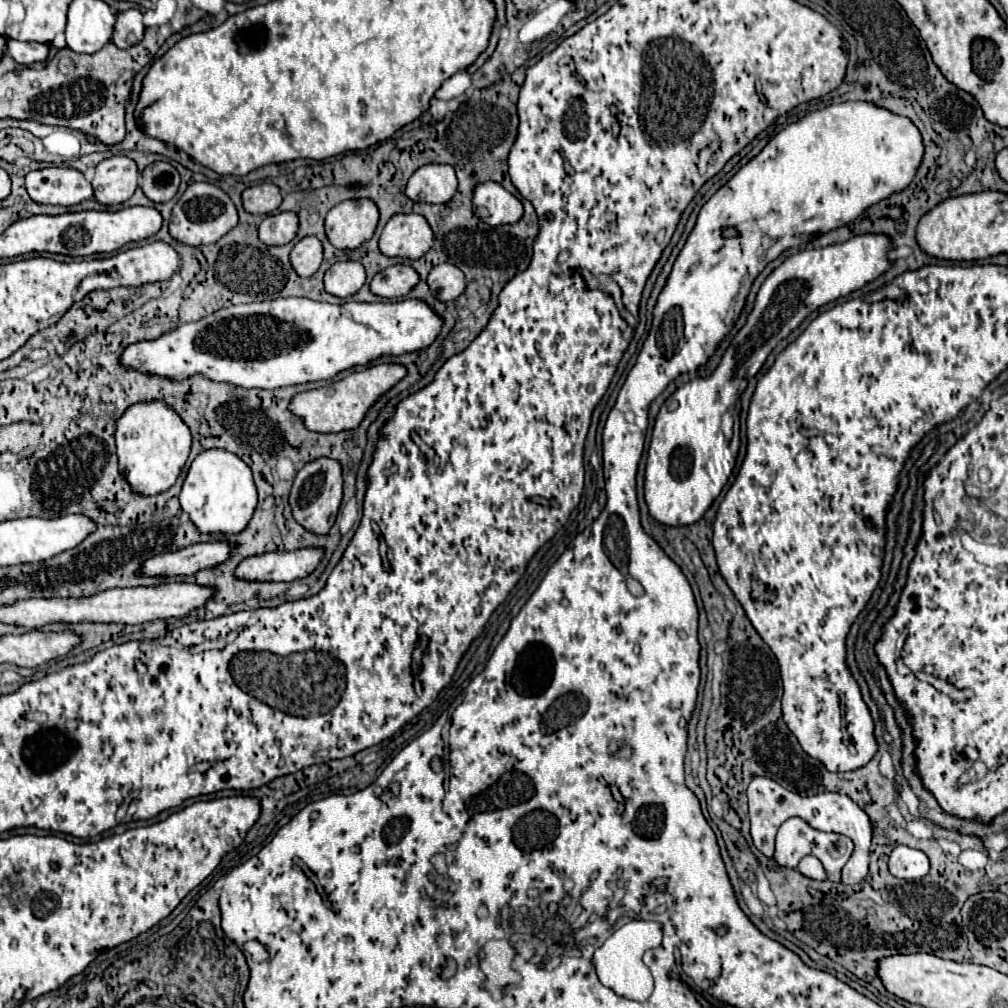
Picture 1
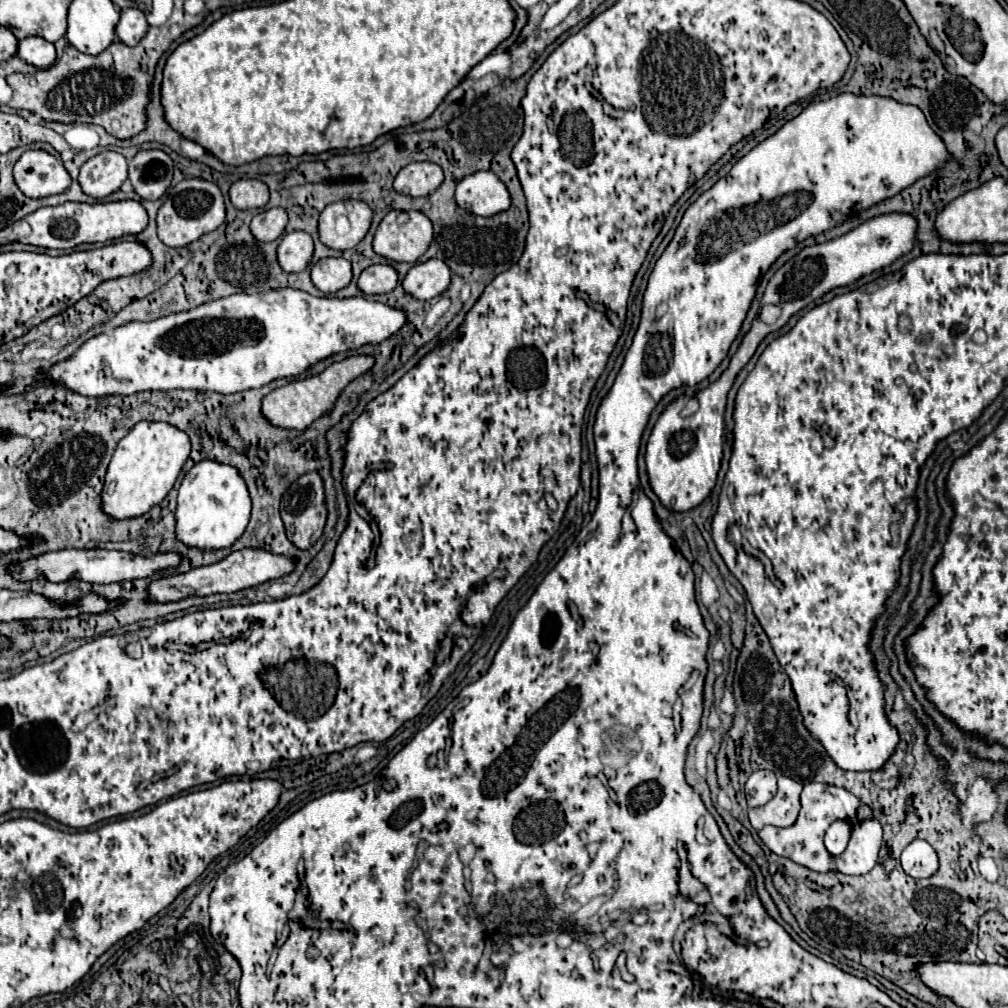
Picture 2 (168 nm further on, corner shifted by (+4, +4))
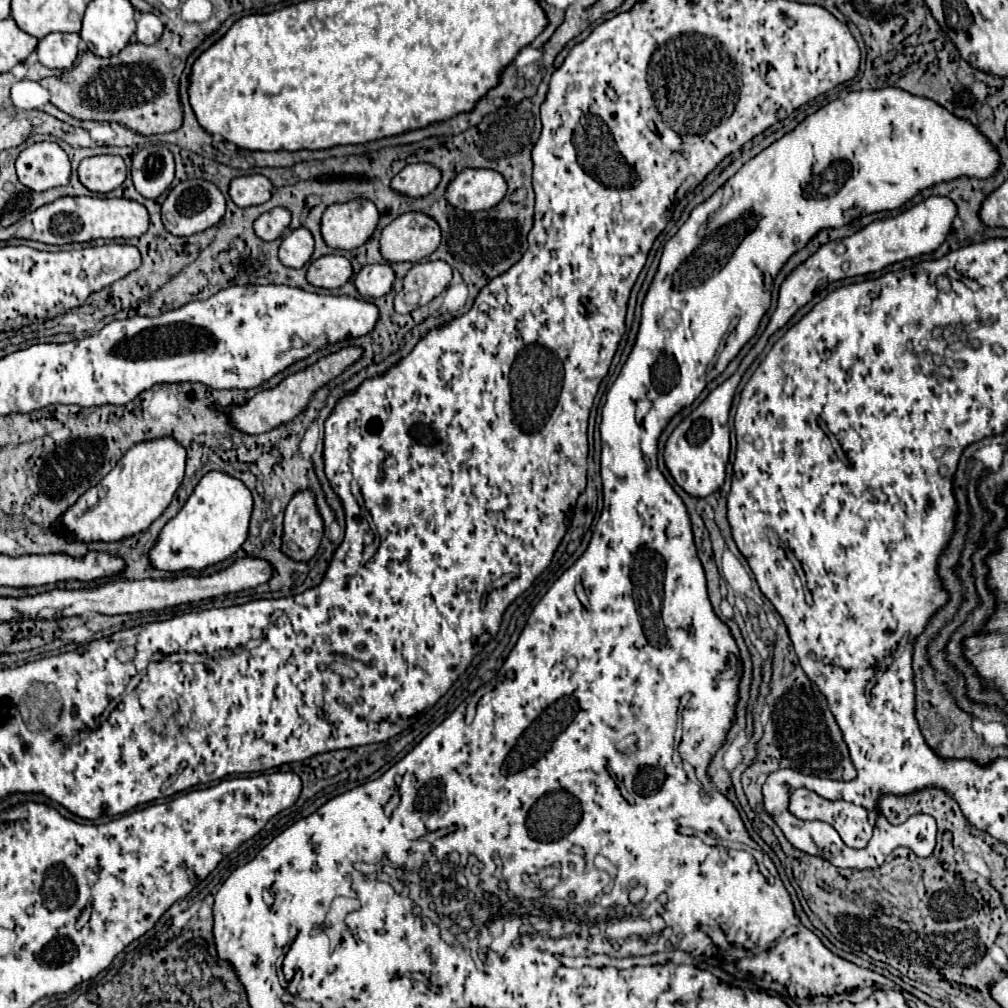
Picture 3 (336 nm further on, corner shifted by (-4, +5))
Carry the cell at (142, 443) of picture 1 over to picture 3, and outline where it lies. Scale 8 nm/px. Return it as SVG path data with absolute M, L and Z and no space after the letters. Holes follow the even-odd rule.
M174 437L140 441L130 447L116 467L92 489L88 489L74 507L70 507L56 525L74 531L80 541L118 541L150 527L154 519L170 505L182 483L186 467L186 449Z

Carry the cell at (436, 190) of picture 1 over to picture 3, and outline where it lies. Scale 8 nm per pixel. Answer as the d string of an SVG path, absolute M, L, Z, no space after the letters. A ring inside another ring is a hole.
M414 163L414 165L406 165L392 179L392 187L408 197L424 197L436 189L440 179L442 173L438 167L430 163Z

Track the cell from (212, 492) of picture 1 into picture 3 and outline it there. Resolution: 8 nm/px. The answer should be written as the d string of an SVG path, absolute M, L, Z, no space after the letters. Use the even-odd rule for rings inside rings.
M208 471L192 495L178 511L174 519L166 523L160 533L158 543L150 551L152 565L164 571L182 571L198 569L202 571L208 565L228 559L234 555L248 537L248 525L252 515L252 493L236 477L222 471Z

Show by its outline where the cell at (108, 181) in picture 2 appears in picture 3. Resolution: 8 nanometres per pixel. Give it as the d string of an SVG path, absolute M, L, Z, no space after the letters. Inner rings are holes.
M120 155L88 157L78 167L80 183L94 193L108 193L126 179L126 163Z

